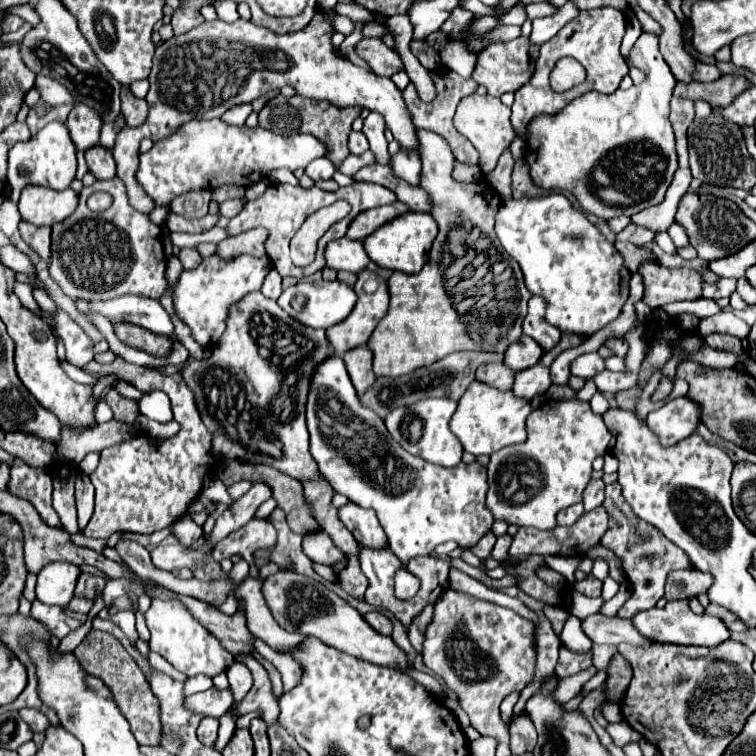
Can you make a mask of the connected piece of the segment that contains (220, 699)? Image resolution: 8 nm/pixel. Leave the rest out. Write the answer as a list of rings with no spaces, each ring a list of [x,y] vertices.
[[[210,688],[206,692],[186,696],[184,704],[190,712],[200,716],[222,716],[232,706],[232,692]]]

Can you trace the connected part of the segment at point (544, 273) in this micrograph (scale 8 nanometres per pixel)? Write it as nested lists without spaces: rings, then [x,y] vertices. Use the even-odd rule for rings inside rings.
[[[564,194],[508,200],[506,208],[500,206],[496,214],[496,234],[504,250],[520,264],[530,294],[542,296],[548,302],[546,320],[562,332],[568,330],[594,334],[608,322],[612,322],[628,300],[630,272],[624,268],[620,252],[598,232],[598,228],[580,210],[576,210],[568,202]]]

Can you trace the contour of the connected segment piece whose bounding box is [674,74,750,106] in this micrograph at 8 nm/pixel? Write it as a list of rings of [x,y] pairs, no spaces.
[[[730,74],[722,76],[716,82],[702,84],[702,82],[676,82],[674,86],[674,96],[680,98],[690,98],[690,100],[706,100],[712,106],[728,106],[740,92],[750,88],[746,78]]]

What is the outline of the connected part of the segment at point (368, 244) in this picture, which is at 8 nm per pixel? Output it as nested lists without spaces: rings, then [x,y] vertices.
[[[410,210],[410,212],[394,218],[392,222],[380,226],[380,230],[374,230],[364,240],[364,250],[370,254],[370,260],[374,264],[378,264],[380,268],[412,274],[412,272],[418,272],[426,264],[432,240],[436,238],[436,232],[438,232],[438,226],[428,212],[412,212]]]

